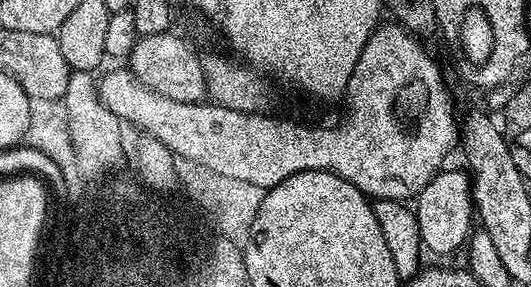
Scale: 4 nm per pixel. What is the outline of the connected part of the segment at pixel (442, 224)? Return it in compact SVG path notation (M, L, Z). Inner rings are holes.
M441 169L414 202L421 245L434 254L450 254L467 243L474 224L471 177L467 171Z

